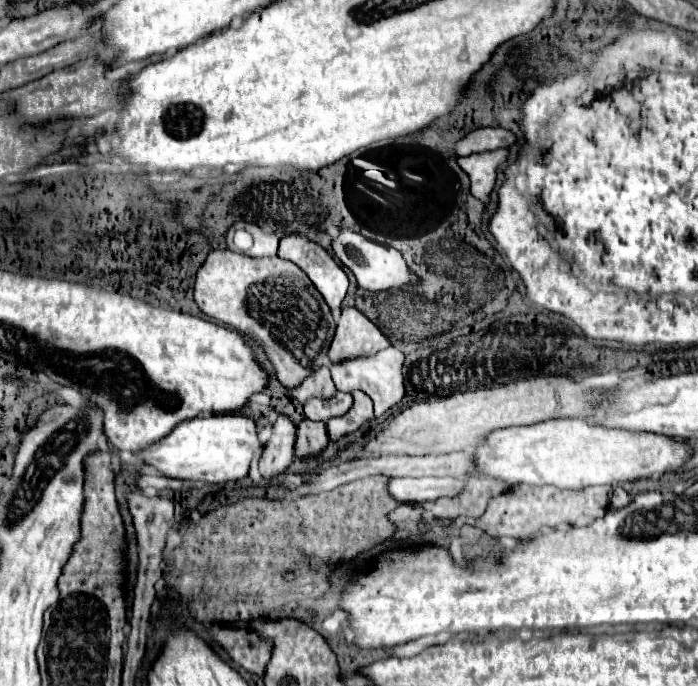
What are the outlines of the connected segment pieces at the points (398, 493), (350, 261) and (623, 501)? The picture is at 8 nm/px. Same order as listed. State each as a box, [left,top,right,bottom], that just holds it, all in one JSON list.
[[386,477,464,501],[332,229,416,291],[610,485,630,507]]

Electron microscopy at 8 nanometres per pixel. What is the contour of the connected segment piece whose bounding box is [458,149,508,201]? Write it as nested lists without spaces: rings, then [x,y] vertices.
[[[496,149],[496,151],[484,151],[484,153],[474,153],[458,159],[458,165],[462,171],[470,177],[472,183],[472,195],[480,201],[486,201],[494,181],[496,181],[496,167],[506,159],[508,151],[506,149]]]

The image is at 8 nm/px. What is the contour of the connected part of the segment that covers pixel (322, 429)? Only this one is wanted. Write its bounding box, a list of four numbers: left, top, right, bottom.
[296,419,328,455]

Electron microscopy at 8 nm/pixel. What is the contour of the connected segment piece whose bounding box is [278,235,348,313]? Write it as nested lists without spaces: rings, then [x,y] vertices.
[[[286,235],[280,239],[278,257],[296,263],[326,299],[332,313],[340,311],[348,289],[348,277],[318,243],[312,243],[300,235]]]

